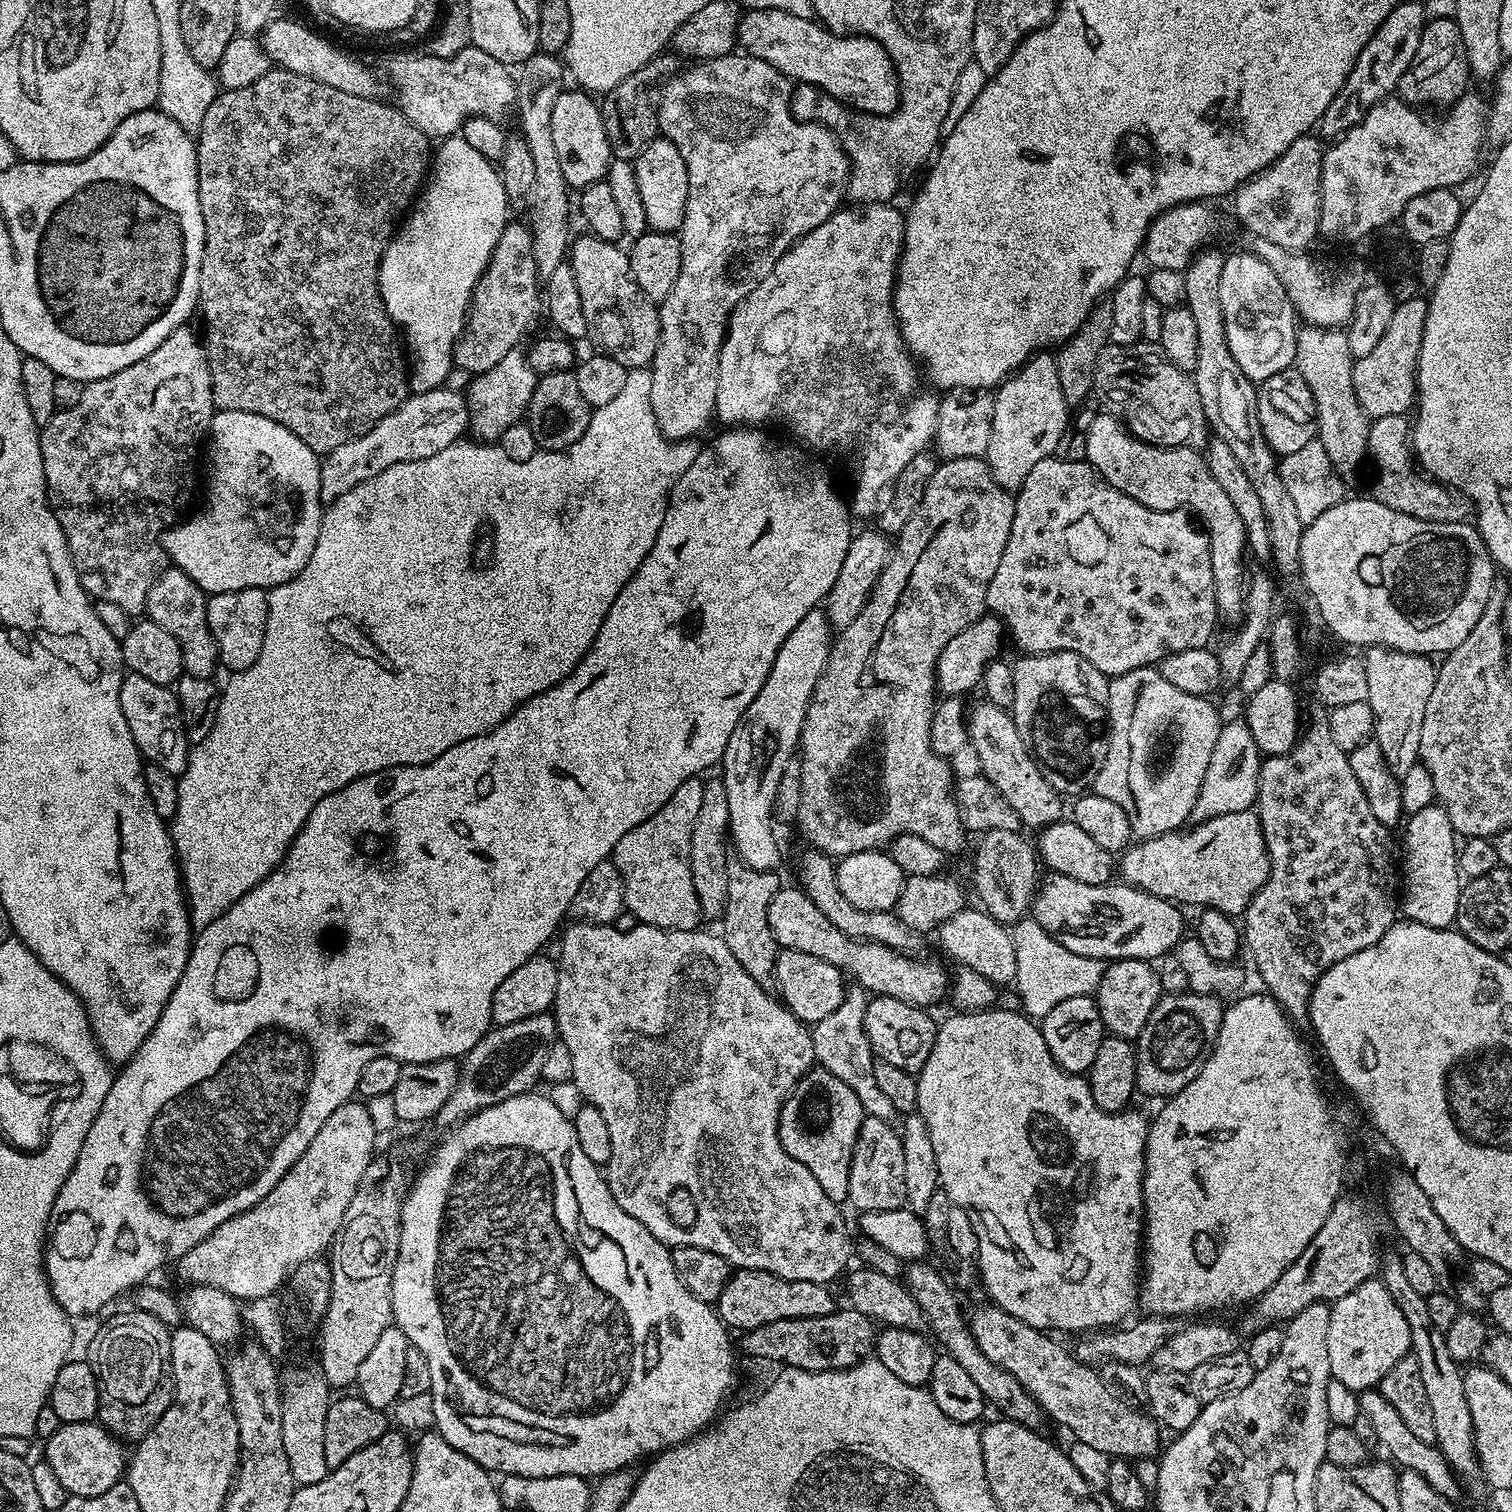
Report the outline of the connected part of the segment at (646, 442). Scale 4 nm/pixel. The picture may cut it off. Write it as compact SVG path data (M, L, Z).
M648 368L631 369L622 394L614 402L595 409L586 434L565 451L538 450L526 462L514 462L495 443L457 442L446 446L446 450L438 450L438 454L430 454L430 458L390 466L382 474L354 486L354 490L346 490L346 494L323 509L318 542L314 554L310 554L310 562L290 582L282 582L268 592L262 654L254 658L254 666L227 677L228 685L223 685L220 693L214 726L205 740L191 745L186 770L178 777L178 806L176 817L170 821L170 831L193 929L210 926L214 918L230 910L238 898L254 890L258 882L284 861L310 810L326 794L334 794L342 786L378 770L430 762L438 754L446 754L450 746L458 746L458 742L498 726L522 702L554 687L576 669L594 642L610 606L614 606L618 590L630 582L646 554L650 554L658 530L662 530L662 518L666 518L668 495L700 453L701 445L695 439L673 442L660 433L650 406L651 381Z

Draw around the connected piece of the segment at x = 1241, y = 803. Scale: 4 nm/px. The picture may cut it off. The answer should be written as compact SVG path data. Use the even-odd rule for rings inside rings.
M1227 721L1221 727L1218 740L1214 744L1214 753L1210 754L1210 763L1206 768L1198 799L1194 802L1194 809L1191 810L1190 822L1197 824L1221 814L1249 811L1256 802L1261 763L1262 753L1250 734L1247 721Z

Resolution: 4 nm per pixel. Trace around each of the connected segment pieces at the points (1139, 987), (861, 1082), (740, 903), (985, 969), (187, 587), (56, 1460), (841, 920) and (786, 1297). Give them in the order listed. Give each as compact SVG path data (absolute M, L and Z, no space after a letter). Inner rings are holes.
M1113 960L1104 969L1094 999L1111 1035L1135 1041L1162 995L1159 971L1147 960ZM1153 968L1153 969L1152 969Z
M849 987L842 998L842 1006L838 1006L834 1014L822 1018L822 1022L811 1025L810 1031L816 1055L815 1063L825 1068L830 1074L834 1074L834 1078L842 1078L842 1082L846 1082L846 1086L850 1086L850 1090L858 1094L858 1102L862 1102L865 1116L891 1121L897 1113L890 1098L886 1098L886 1093L878 1087L878 1081L874 1078L877 1057L866 1038L864 1029L868 1001L869 997L863 988Z
M739 858L729 859L728 881L726 882L726 906L722 917L722 935L726 946L730 946L730 954L738 958L738 966L754 978L754 982L765 986L773 983L774 962L778 945L770 930L770 902L774 894L782 887L782 880L776 877L775 871L767 868L751 868Z
M972 906L965 907L963 912L954 914L954 918L950 918L939 928L939 936L941 946L957 960L957 965L982 974L982 978L997 986L1011 985L1015 981L1016 947L1012 941L1013 933L987 912L975 912Z
M175 566L165 567L164 571L156 577L144 603L147 619L162 626L162 630L170 630L170 634L174 634L174 638L178 638L178 646L182 646L185 673L194 678L215 677L220 659L216 643L208 629L207 605L206 594L181 568Z
M99 1422L61 1424L43 1447L43 1459L62 1481L62 1486L66 1486L69 1496L106 1494L110 1486L121 1483L126 1472L125 1445Z
M808 850L808 853L800 860L800 880L798 886L805 896L842 930L842 934L853 936L855 940L869 940L882 946L890 946L896 952L905 954L919 953L921 933L910 930L896 917L895 911L891 912L871 912L870 910L858 910L858 906L851 904L842 895L842 890L838 890L838 878L836 877L837 861L828 856L825 852Z
M742 1268L729 1275L722 1294L716 1299L714 1312L720 1317L721 1325L729 1329L740 1328L741 1333L746 1333L751 1328L766 1326L766 1322L790 1318L822 1318L822 1314L837 1311L838 1303L828 1291L825 1285L818 1282L794 1282L762 1270Z

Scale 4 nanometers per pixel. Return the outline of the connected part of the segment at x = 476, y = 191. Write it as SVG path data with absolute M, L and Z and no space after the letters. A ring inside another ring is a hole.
M459 134L447 137L441 144L444 145L437 152L435 149L430 175L406 219L395 229L392 240L382 254L378 270L384 308L402 333L411 359L412 356L416 359L410 364L410 388L413 393L429 392L441 387L447 381L444 379L448 371L453 371L456 340L464 332L468 303L472 301L476 283L488 268L498 238L510 220L508 195L497 165L482 158L482 154L478 154L478 150L469 146Z

